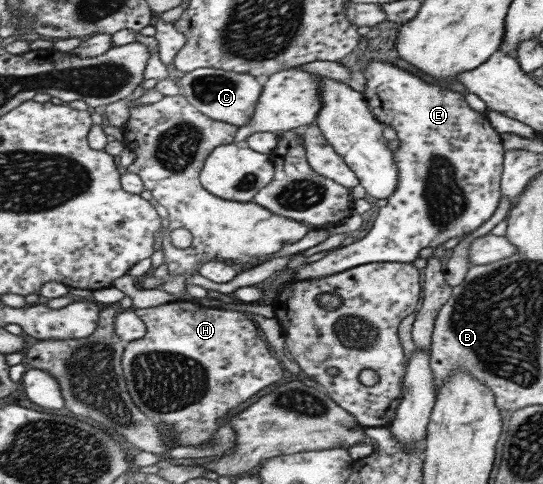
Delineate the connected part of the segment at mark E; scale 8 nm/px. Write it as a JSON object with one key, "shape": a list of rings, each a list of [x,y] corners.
{"shape":[[[379,58],[368,60],[363,71],[366,77],[364,97],[368,107],[380,123],[389,125],[397,132],[400,146],[395,150],[396,164],[399,165],[400,182],[396,192],[388,198],[388,204],[379,210],[373,227],[362,237],[345,247],[339,247],[328,252],[321,259],[305,263],[294,272],[295,280],[322,279],[340,272],[370,263],[410,263],[419,257],[424,248],[440,246],[450,238],[460,238],[476,230],[484,224],[498,200],[502,186],[498,186],[498,178],[502,178],[502,145],[495,128],[488,124],[485,114],[472,112],[462,94],[456,94],[456,89],[440,84],[424,82],[424,75],[417,71],[404,70],[388,61]]]}

